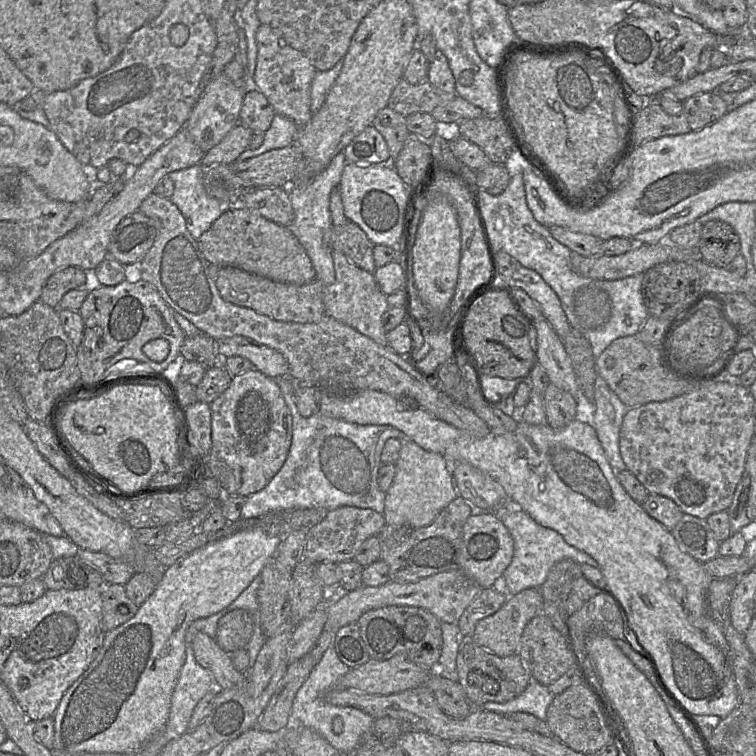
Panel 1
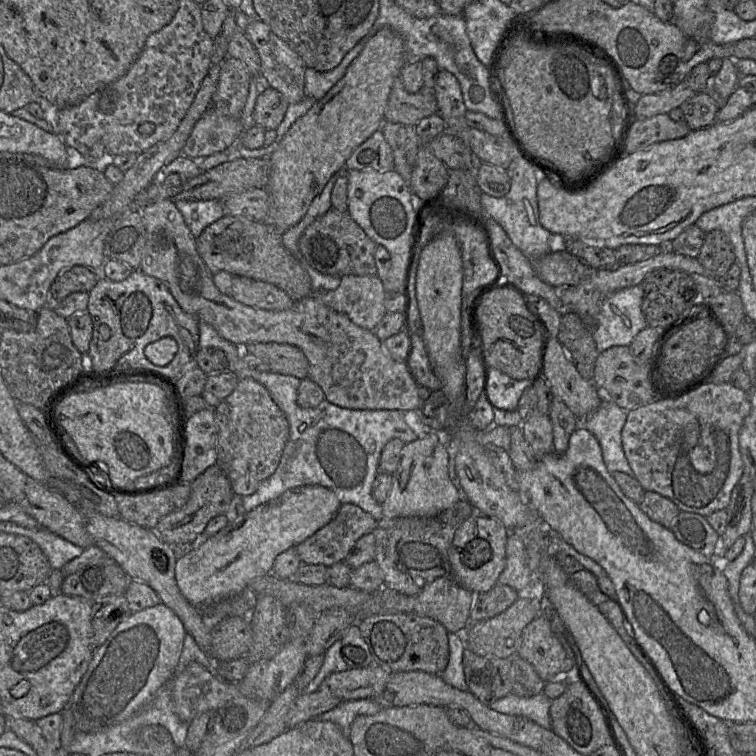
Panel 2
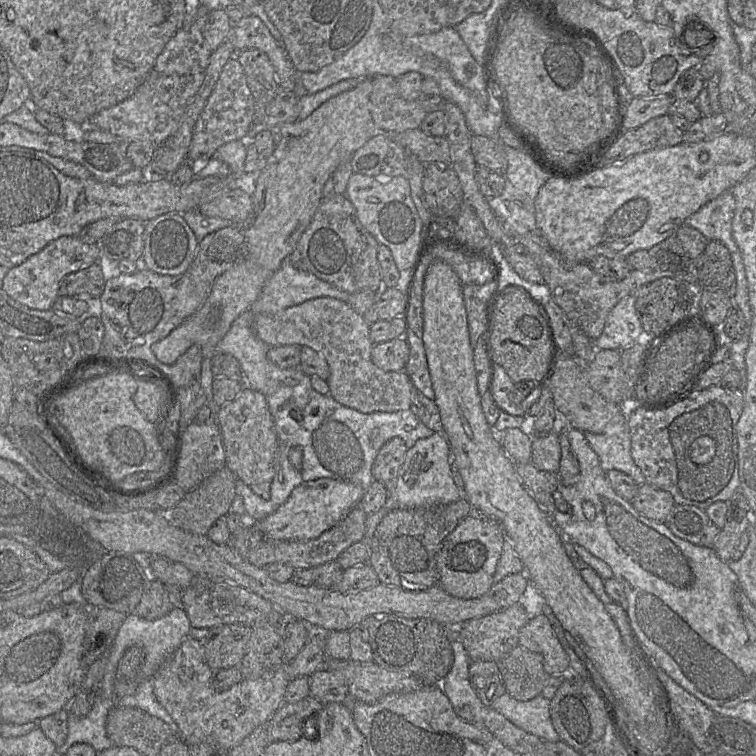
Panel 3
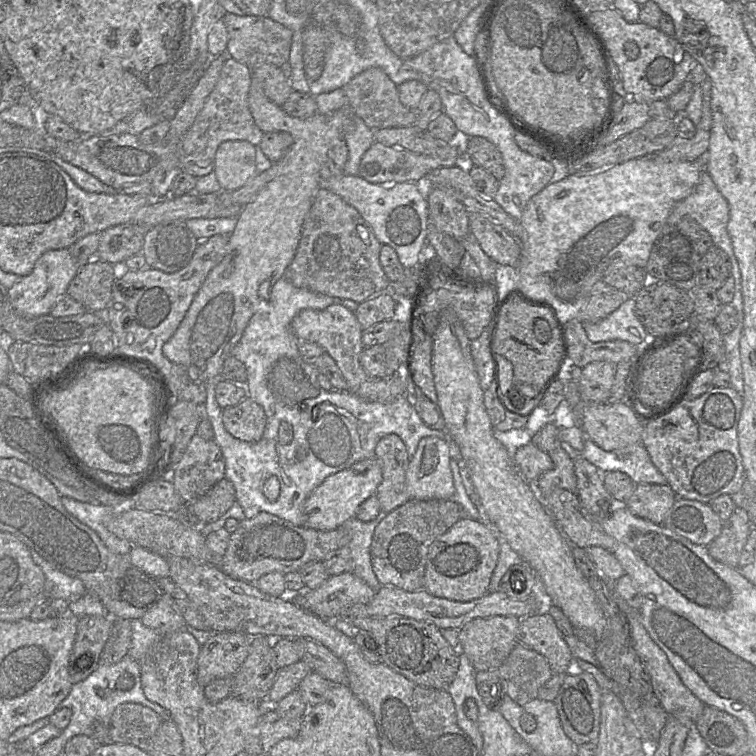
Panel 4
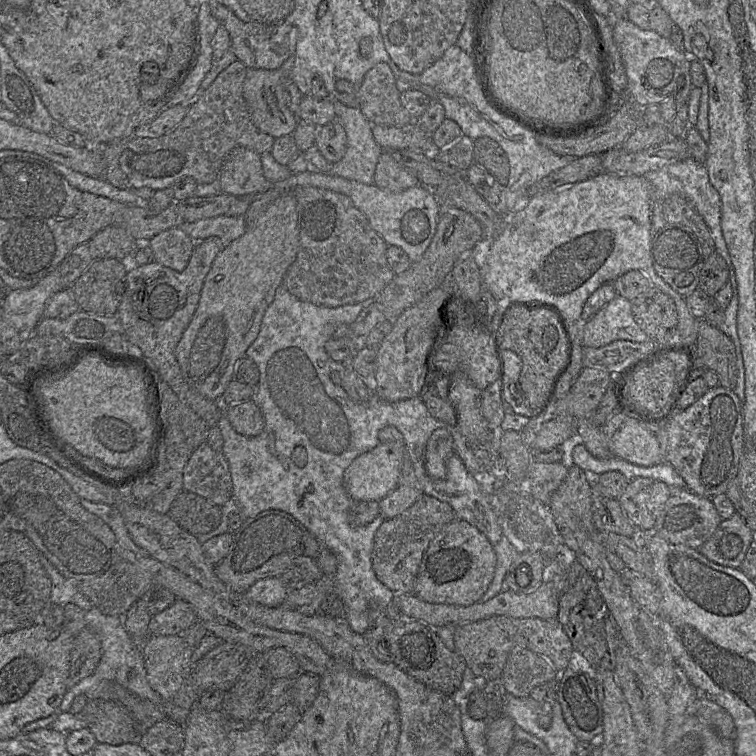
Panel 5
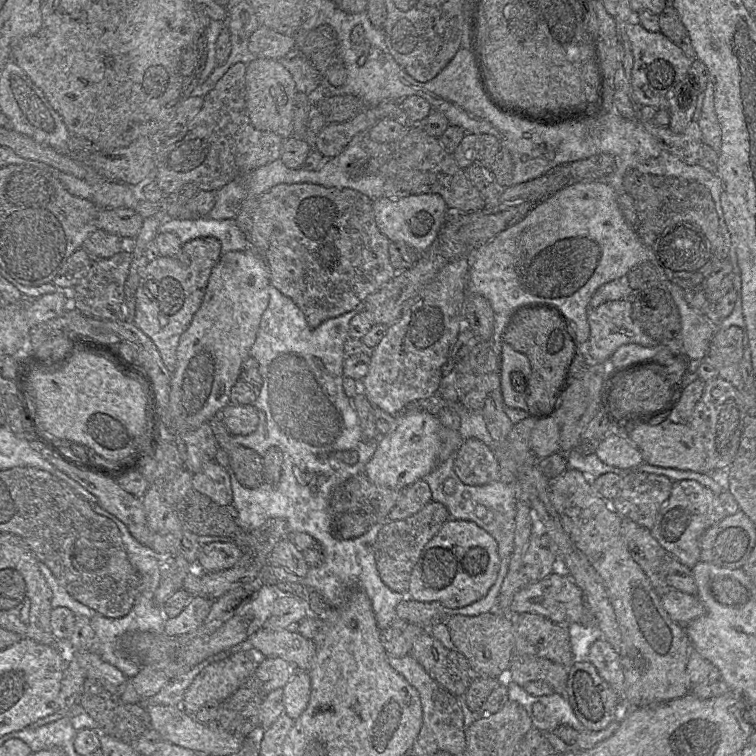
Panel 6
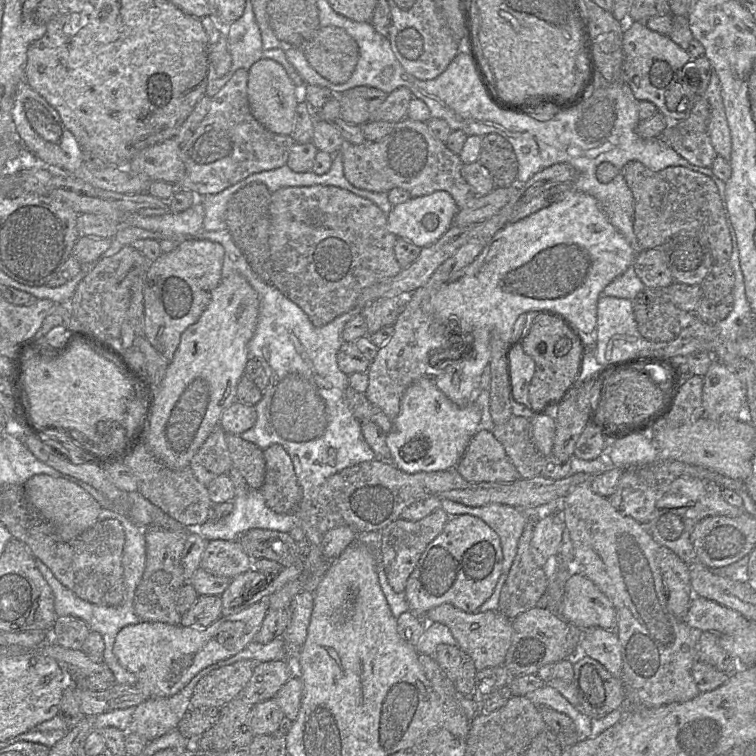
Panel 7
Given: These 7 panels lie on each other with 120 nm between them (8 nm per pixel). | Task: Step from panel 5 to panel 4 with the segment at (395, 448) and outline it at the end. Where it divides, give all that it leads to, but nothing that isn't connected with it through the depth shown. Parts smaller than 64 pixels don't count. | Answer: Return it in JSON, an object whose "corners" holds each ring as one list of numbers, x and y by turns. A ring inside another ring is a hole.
{"corners":[[375,457,354,463,351,467,328,476,316,487,304,502,305,527,319,530,334,530,348,519,356,516,358,507,377,493,382,481,382,470]]}

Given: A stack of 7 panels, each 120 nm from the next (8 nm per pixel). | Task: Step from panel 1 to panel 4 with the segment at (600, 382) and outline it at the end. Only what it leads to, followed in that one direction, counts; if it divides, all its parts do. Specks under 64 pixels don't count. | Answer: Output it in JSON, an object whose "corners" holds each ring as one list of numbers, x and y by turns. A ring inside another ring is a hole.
{"corners":[[585,438,580,456,596,466,602,474,620,471,627,474,635,484,667,484,642,443,605,451,591,439]]}

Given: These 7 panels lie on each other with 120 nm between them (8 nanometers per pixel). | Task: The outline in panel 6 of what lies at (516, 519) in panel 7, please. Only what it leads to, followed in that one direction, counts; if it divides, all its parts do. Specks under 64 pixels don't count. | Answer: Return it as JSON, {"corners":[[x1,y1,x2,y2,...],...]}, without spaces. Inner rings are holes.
{"corners":[[454,454,439,461,435,468,424,476,423,480,430,487,432,500,446,506,452,519,472,521,496,540,500,559,513,553,517,493,512,487,501,481,479,486,463,483,454,470],[447,479,452,479,455,484,455,492,451,495,444,492,444,482]]}

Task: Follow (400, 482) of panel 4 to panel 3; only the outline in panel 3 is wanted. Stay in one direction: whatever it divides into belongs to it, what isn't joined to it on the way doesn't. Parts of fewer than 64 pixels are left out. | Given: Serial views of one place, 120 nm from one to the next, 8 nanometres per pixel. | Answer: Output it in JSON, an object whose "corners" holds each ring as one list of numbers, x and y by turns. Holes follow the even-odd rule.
{"corners":[[394,437,380,448,374,460,373,480,378,480,385,486,388,496,396,489,398,471,404,462,407,449,400,437]]}

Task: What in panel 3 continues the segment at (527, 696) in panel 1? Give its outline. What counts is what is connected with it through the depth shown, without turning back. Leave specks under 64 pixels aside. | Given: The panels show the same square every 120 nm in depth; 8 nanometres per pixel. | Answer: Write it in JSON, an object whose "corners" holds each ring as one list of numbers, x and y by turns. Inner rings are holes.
{"corners":[[506,692,491,707,530,734,550,742,560,740,551,722,550,700,542,695,519,701]]}

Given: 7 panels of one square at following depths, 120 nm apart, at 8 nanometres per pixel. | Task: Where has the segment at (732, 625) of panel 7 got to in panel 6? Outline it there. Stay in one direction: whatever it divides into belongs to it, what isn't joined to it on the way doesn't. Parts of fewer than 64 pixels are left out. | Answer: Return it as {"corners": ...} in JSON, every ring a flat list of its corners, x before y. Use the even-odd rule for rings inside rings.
{"corners":[[669,589,661,596,664,609,678,624,686,625,705,613,703,603,696,595]]}

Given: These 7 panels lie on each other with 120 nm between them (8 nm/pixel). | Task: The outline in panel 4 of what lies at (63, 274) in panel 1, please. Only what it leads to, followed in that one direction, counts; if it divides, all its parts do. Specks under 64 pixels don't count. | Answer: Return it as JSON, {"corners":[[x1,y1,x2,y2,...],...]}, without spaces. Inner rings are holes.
{"corners":[[93,258,80,267,68,285,66,295,82,304,87,311,106,310,116,280,113,265]]}

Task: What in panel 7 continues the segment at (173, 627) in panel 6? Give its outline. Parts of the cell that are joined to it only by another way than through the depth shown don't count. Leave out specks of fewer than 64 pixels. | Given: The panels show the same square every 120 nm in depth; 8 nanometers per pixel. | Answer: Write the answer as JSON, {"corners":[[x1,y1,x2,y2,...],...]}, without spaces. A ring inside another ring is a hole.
{"corners":[[199,595,194,605,181,615,180,625,206,628,222,617,221,596]]}

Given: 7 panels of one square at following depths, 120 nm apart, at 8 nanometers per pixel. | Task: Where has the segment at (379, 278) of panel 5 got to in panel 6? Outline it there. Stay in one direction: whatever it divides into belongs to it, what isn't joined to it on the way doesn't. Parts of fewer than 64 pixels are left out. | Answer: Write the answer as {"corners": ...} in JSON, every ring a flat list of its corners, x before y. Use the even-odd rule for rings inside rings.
{"corners":[[312,183,279,184,258,197,258,208,252,217,252,227,248,235,248,242,254,251,262,256,268,266,271,285,276,287,282,294,289,297,303,312,310,327,316,328,324,321,335,318,354,310,365,299,388,283,396,271,389,260,389,239,378,229,374,212,373,201,366,195,349,188,324,187]]}

